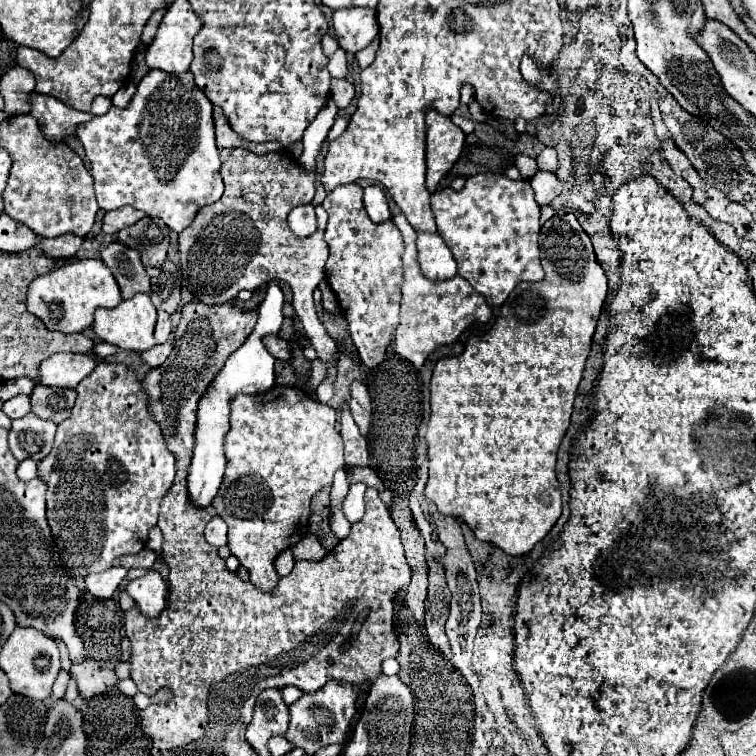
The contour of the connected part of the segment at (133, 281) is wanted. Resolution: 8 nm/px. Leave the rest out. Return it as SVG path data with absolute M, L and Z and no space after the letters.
M111 241L101 243L99 255L119 283L123 299L129 299L135 293L149 293L149 275L145 273L139 251L119 241Z

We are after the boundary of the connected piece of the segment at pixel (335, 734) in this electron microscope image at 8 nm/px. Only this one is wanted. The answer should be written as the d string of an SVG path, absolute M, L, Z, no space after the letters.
M331 681L327 687L315 691L315 693L305 693L301 699L297 699L293 705L289 705L289 715L291 723L285 733L285 739L297 747L303 749L307 755L315 755L319 749L331 745L331 743L345 743L349 723L355 715L355 701L357 693L353 691L351 683L347 681Z

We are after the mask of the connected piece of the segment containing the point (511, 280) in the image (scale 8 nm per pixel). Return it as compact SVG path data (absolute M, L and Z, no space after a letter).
M479 173L461 191L451 187L431 195L437 231L451 249L459 275L485 297L489 307L501 307L521 281L541 281L539 263L539 203L527 179L507 179L503 173Z

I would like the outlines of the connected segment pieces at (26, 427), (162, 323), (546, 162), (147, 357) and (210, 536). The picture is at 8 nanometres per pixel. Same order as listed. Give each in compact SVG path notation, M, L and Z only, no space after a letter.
M29 413L13 421L13 427L9 431L9 447L19 461L41 461L49 455L53 437L55 425L51 421L39 419L35 413Z
M159 311L157 325L155 325L155 341L165 343L169 339L169 333L171 333L171 317L167 313Z
M545 147L537 155L537 163L539 163L539 169L543 169L543 171L555 171L555 167L557 167L557 153L553 149Z
M165 343L165 345L155 345L155 347L151 347L151 349L147 349L147 351L143 351L143 353L139 353L139 357L147 363L147 365L151 365L151 367L159 367L165 359L167 359L167 355L171 353L171 343Z
M213 517L207 527L205 527L205 539L213 545L213 547L223 547L227 545L227 525L221 517Z

